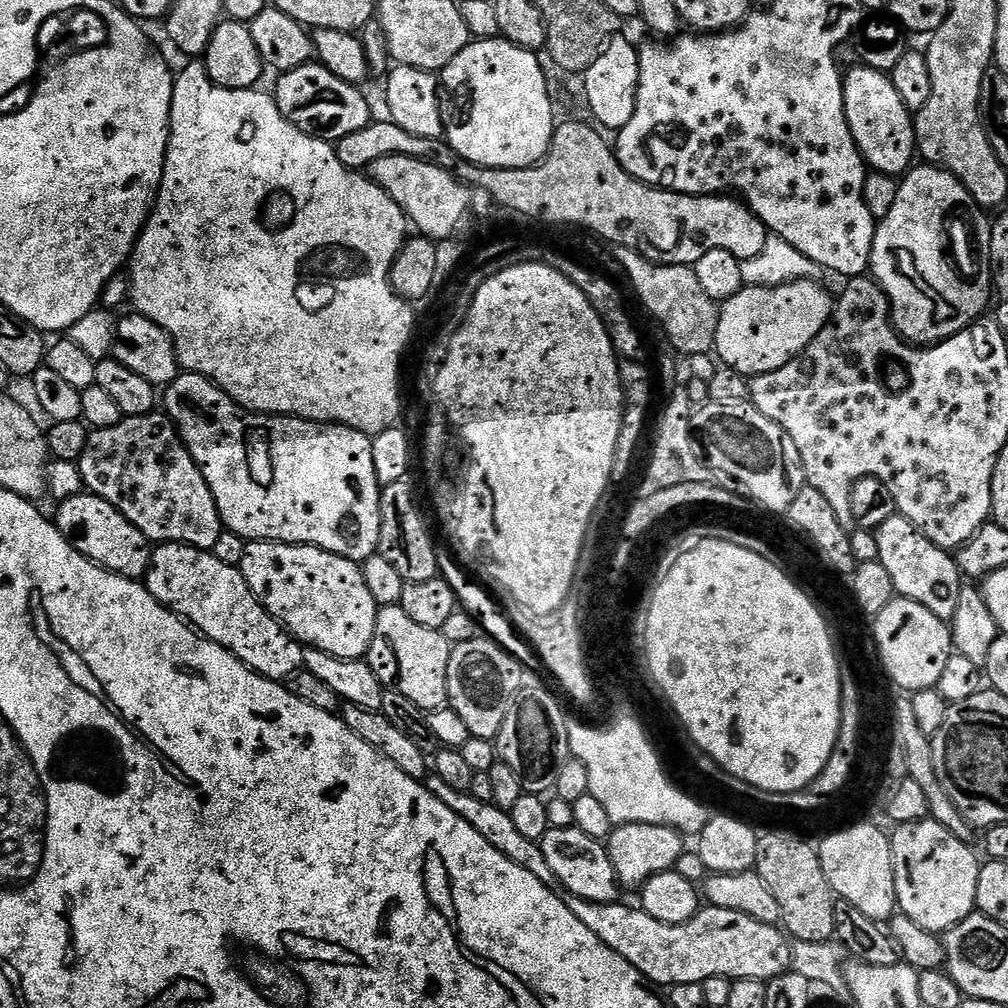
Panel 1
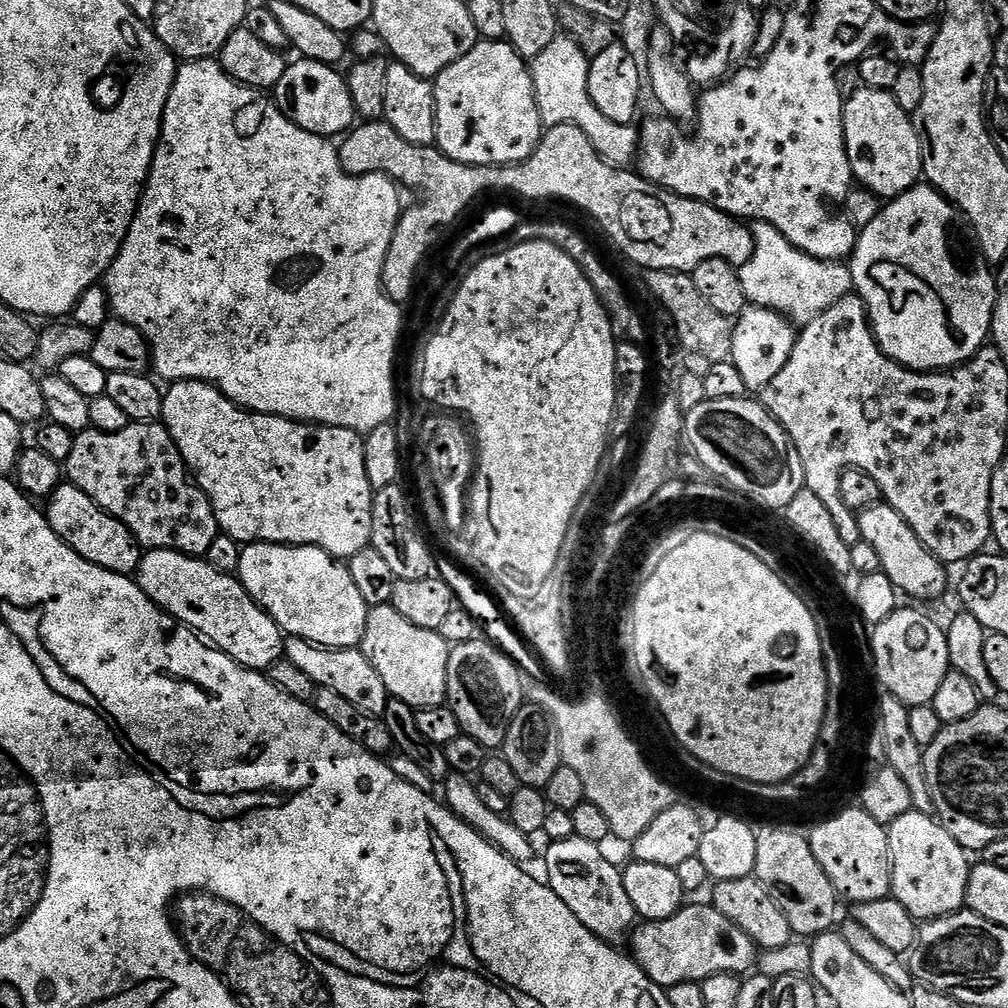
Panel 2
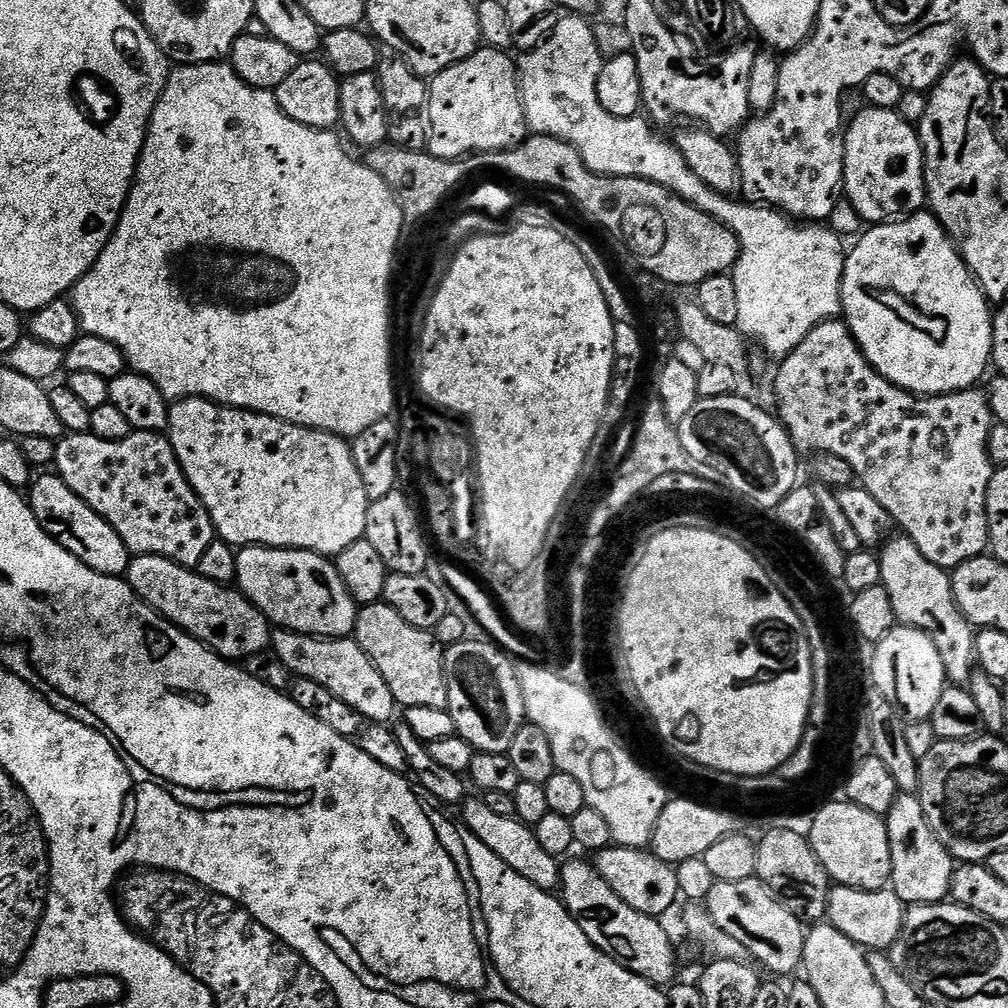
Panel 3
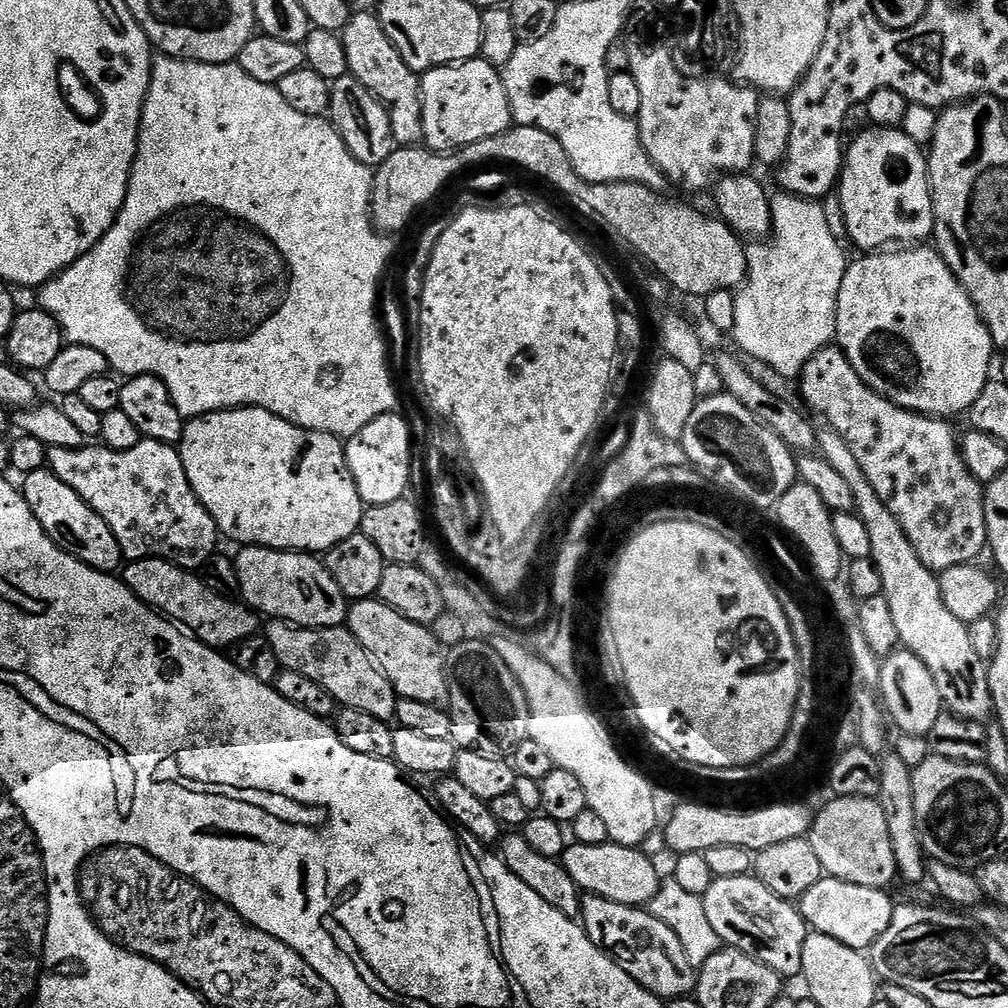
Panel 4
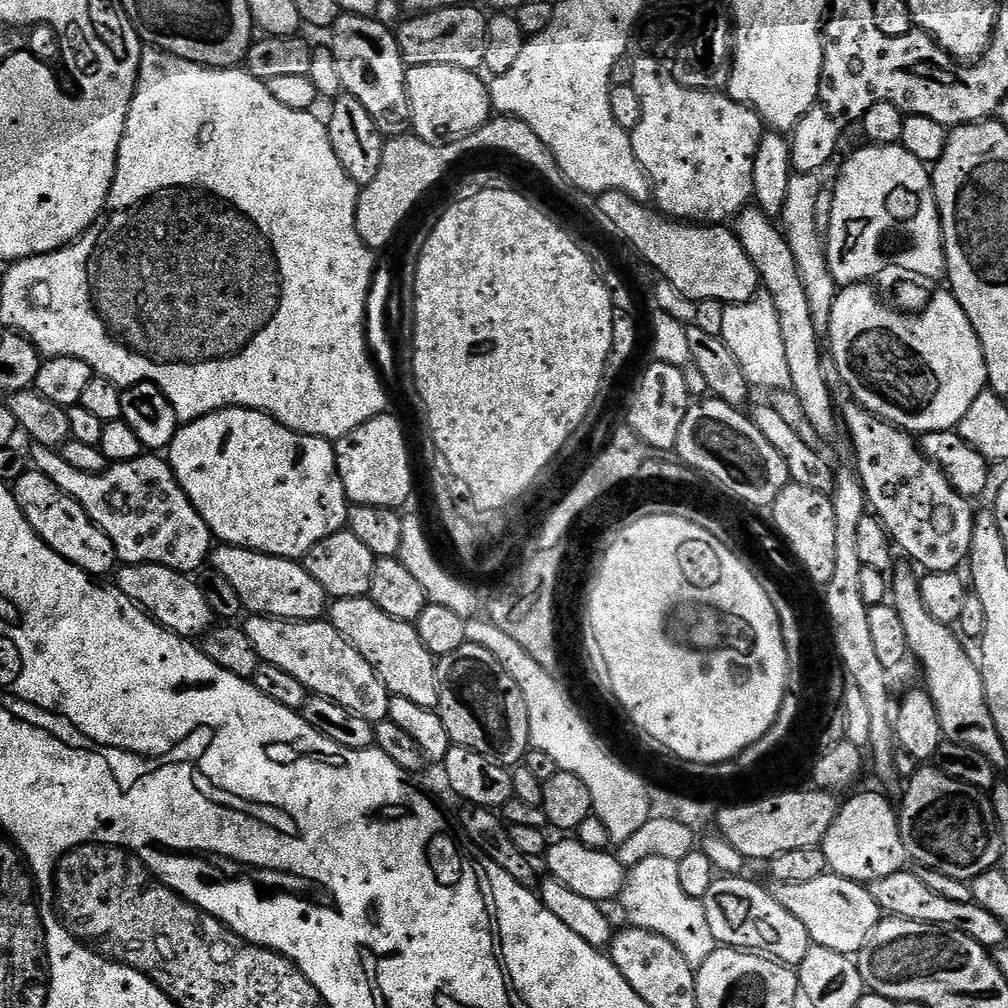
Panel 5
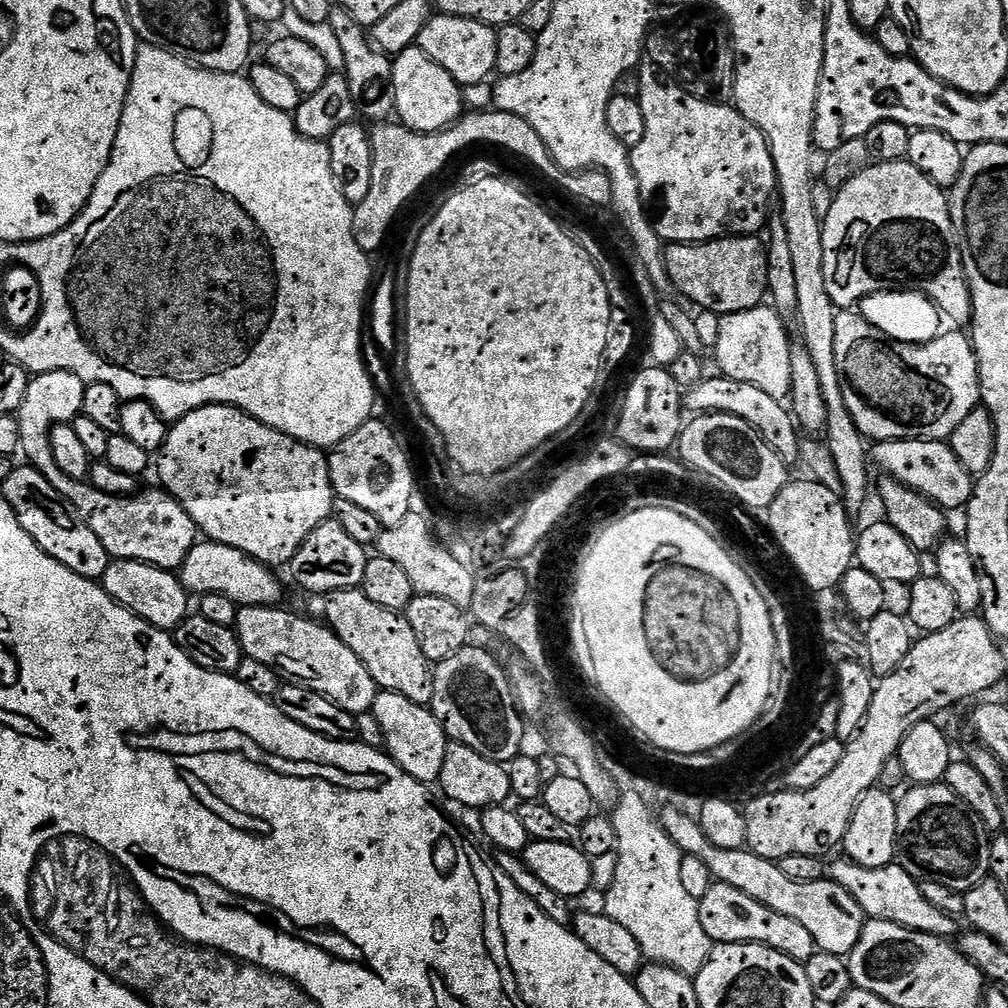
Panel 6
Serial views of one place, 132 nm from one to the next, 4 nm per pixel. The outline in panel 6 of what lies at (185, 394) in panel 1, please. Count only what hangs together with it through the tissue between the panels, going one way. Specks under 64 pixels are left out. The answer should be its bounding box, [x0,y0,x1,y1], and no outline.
[154,404,334,566]

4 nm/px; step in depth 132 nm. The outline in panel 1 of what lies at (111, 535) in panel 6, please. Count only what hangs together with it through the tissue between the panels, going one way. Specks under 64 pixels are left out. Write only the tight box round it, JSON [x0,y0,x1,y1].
[79,412,222,550]

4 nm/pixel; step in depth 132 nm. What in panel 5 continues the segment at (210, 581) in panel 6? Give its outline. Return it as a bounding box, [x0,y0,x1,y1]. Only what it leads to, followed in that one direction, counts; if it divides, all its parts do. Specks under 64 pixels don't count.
[210,544,329,620]

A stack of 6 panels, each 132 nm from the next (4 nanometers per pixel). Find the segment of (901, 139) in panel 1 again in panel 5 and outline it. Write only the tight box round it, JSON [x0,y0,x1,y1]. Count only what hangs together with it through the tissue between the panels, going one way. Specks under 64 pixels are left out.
[826,144,945,285]

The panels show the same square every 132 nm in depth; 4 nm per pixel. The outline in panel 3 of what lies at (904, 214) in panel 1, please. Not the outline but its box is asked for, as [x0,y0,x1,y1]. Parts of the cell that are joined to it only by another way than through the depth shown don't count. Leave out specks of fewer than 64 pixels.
[840,210,993,396]

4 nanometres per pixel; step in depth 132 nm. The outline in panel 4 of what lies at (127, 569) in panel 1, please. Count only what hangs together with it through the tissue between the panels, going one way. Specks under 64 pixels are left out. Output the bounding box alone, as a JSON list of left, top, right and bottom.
[22,467,125,574]

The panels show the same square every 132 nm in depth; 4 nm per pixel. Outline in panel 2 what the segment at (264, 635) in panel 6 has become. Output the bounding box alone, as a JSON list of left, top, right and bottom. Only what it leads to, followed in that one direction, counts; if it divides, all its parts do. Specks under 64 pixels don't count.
[284,636,390,717]

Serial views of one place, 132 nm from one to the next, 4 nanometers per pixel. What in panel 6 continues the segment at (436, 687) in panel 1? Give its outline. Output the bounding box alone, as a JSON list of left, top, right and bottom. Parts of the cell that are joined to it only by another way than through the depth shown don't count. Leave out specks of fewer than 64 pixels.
[323,590,434,705]

